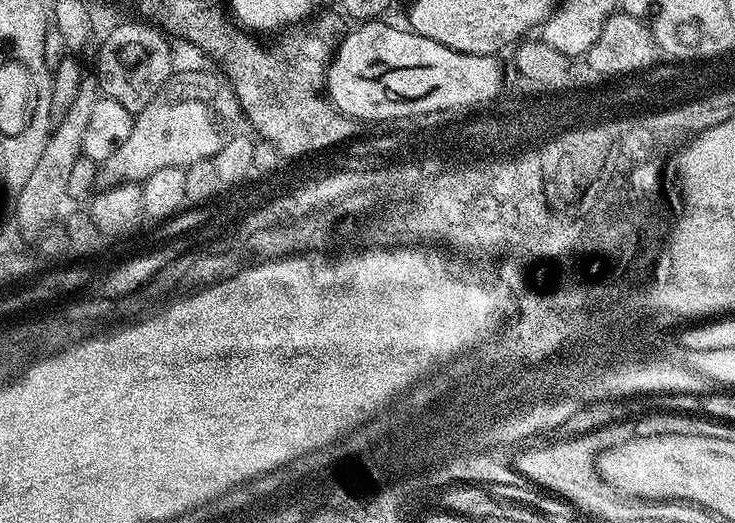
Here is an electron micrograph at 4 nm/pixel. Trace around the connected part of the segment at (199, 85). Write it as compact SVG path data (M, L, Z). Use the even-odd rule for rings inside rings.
M216 70L206 72L180 72L168 77L168 81L154 94L150 106L146 106L141 112L135 113L132 129L126 137L126 142L110 154L110 158L104 161L102 172L109 176L112 182L143 182L150 174L158 170L166 170L166 166L178 166L187 170L193 164L211 161L212 157L230 142L232 136L237 135L236 128L242 124L242 111L235 88L224 88L220 80L216 80Z

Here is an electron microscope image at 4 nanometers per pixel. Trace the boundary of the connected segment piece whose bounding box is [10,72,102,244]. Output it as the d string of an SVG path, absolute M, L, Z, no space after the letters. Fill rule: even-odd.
M88 72L78 86L76 99L73 101L68 112L62 114L53 127L34 171L27 178L22 192L16 196L16 206L13 209L13 224L10 232L20 235L22 244L34 241L34 243L51 228L65 223L72 214L80 210L79 201L70 198L67 193L67 179L75 162L83 155L83 135L86 134L87 123L90 122L91 113L98 101L102 98L100 83L97 82L95 73Z

